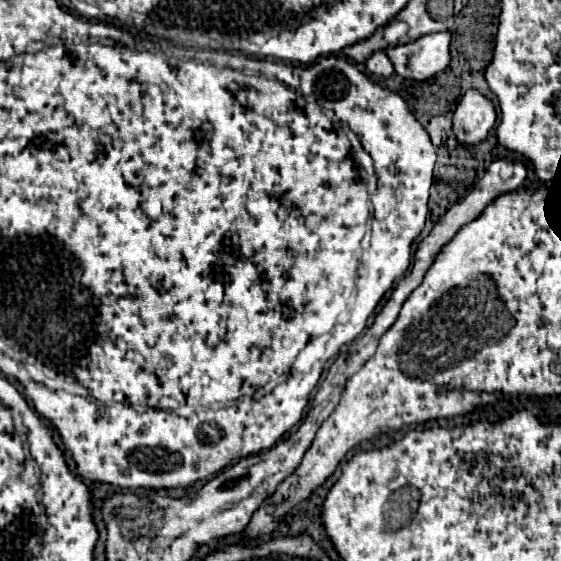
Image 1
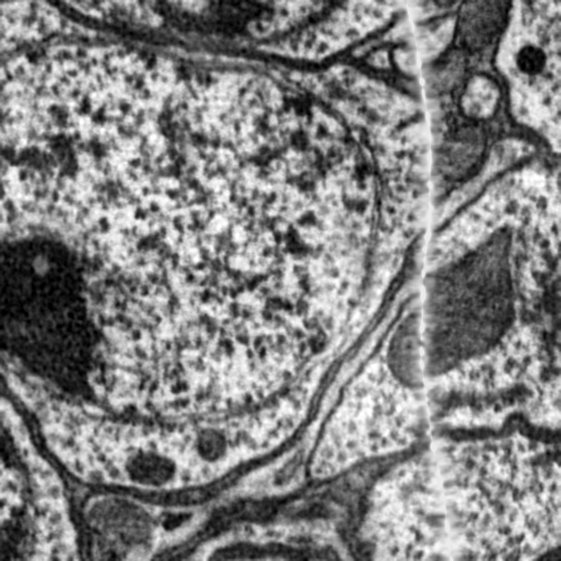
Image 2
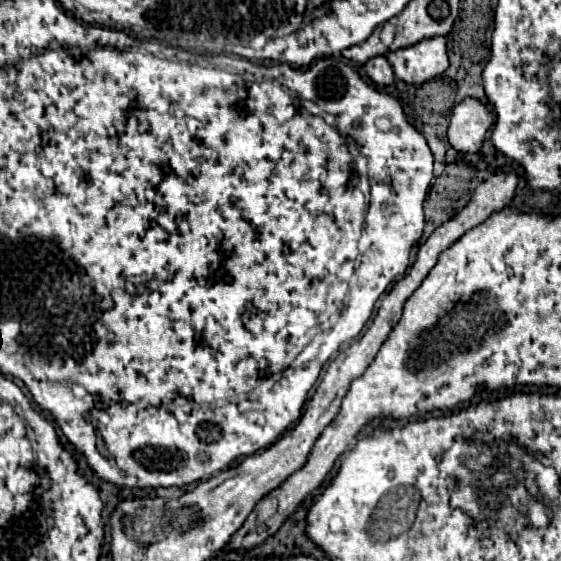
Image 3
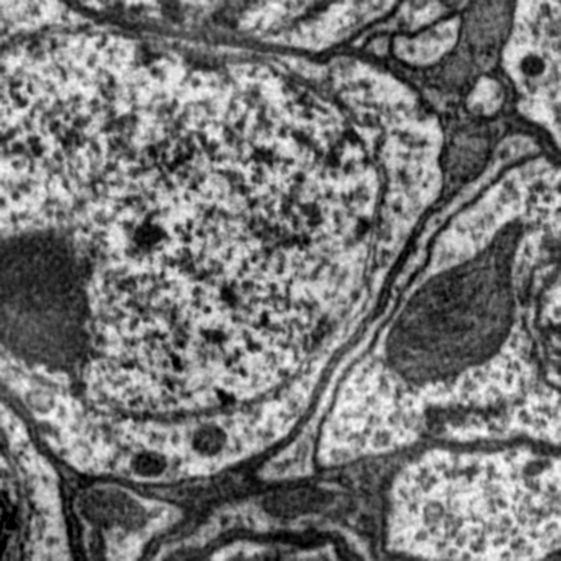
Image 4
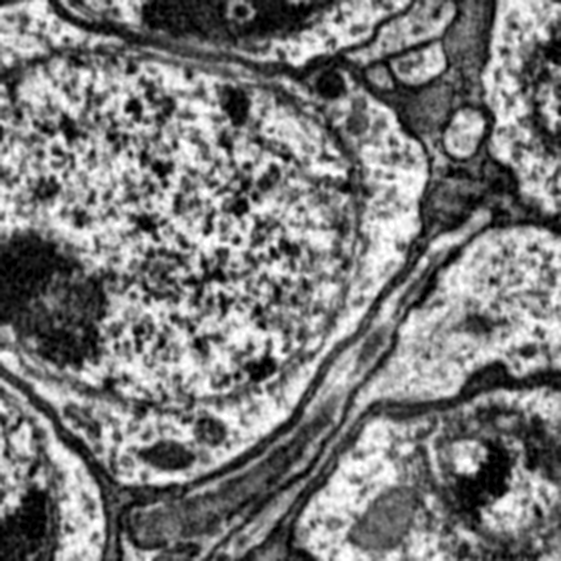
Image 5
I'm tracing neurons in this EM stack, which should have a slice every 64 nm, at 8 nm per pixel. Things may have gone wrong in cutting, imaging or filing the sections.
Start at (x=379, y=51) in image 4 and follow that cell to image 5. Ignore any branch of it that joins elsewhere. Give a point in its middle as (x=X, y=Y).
(x=378, y=75)

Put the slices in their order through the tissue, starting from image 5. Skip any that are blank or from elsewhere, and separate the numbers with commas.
5, 3, 1, 2, 4

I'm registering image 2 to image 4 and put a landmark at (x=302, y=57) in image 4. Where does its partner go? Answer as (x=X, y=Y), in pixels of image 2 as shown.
(x=303, y=64)

